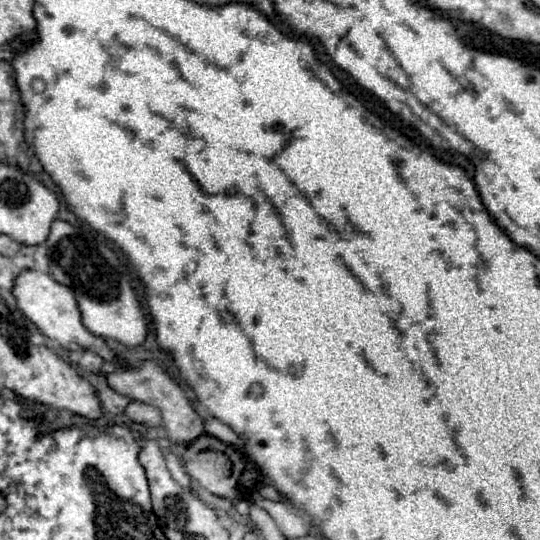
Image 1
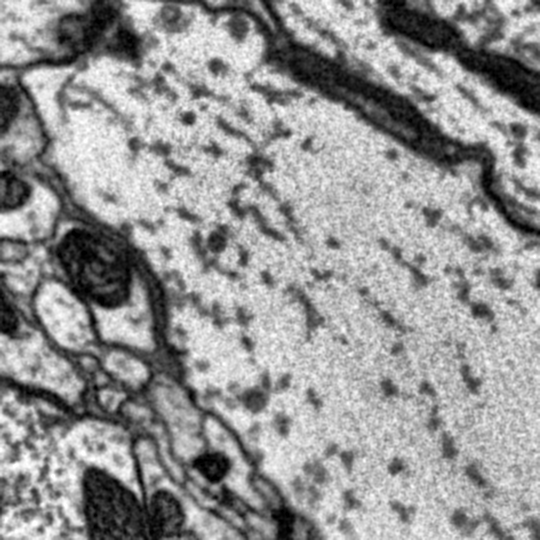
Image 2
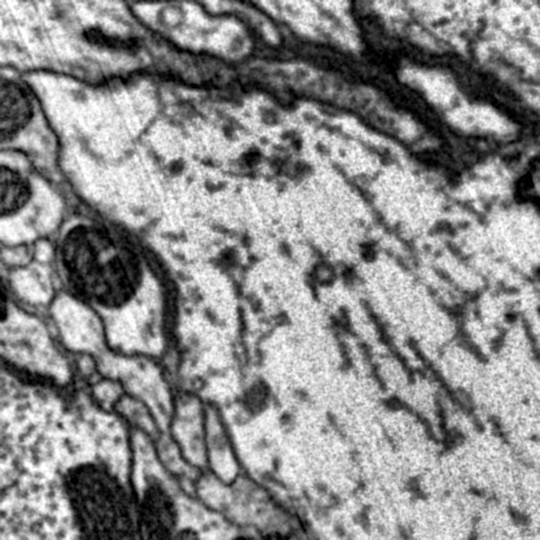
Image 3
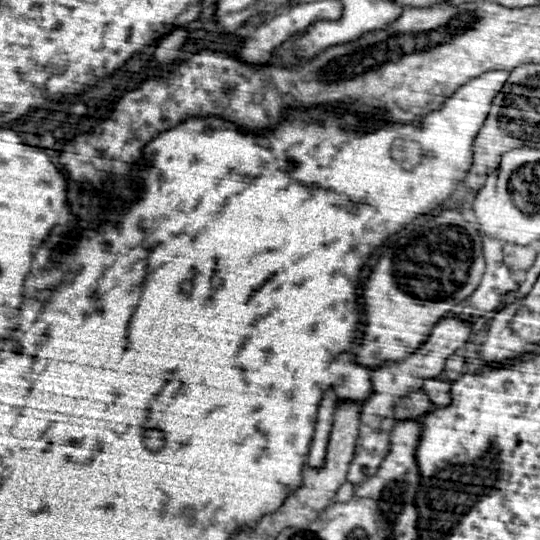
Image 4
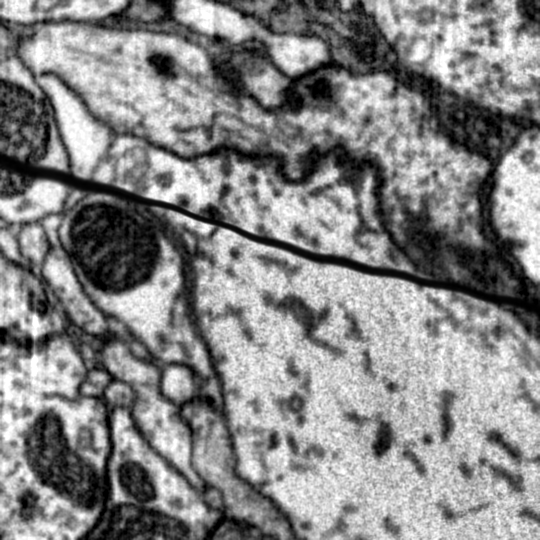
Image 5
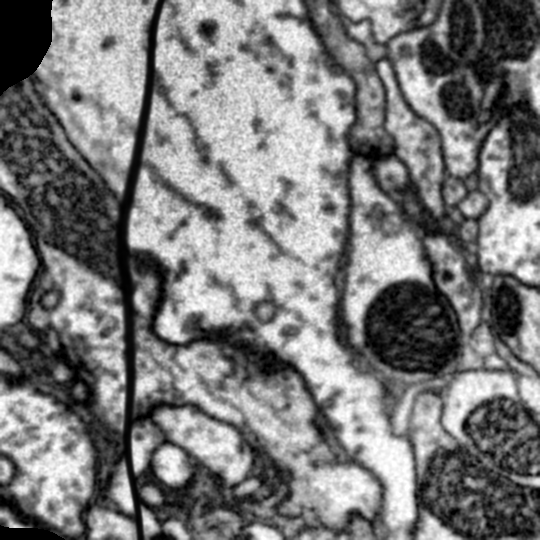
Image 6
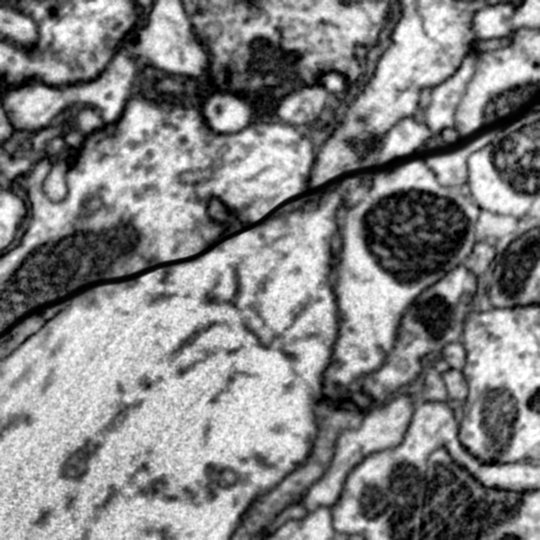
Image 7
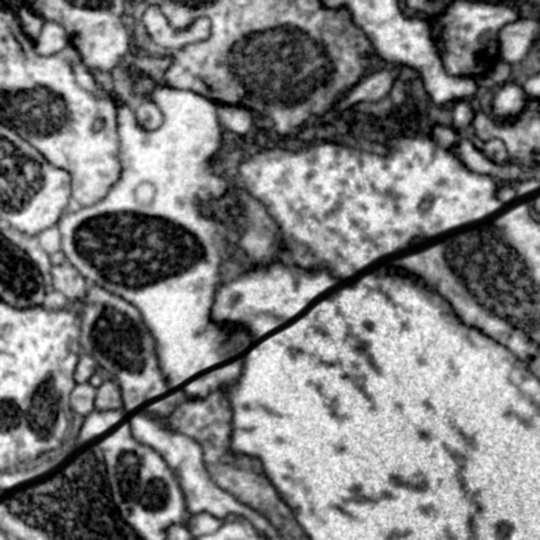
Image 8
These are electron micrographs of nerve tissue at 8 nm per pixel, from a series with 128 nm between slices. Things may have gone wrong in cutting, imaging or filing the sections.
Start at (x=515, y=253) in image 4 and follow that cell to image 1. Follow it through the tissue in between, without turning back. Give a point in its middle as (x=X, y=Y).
(x=3, y=244)

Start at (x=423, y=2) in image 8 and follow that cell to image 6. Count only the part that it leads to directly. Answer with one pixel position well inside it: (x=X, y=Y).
(x=103, y=523)

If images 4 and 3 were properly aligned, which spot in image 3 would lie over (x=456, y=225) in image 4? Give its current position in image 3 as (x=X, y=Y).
(x=83, y=225)

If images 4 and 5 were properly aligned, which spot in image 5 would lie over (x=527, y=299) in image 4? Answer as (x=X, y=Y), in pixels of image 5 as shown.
(x=14, y=289)

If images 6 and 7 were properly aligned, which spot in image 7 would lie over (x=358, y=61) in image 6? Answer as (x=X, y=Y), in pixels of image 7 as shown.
(x=300, y=488)

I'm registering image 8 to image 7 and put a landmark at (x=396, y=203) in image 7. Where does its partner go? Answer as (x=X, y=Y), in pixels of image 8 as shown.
(x=140, y=221)

